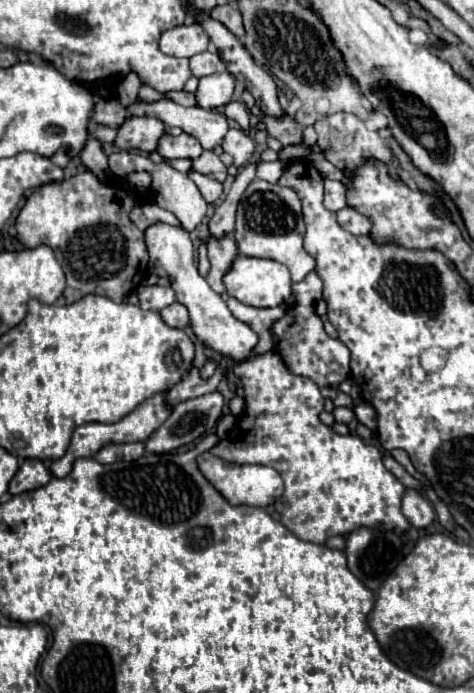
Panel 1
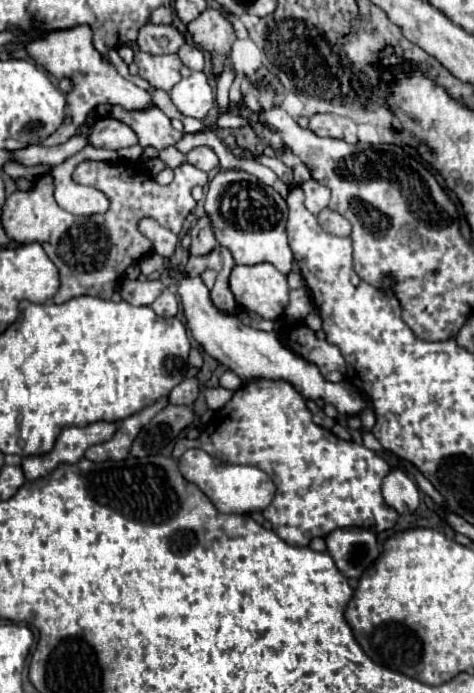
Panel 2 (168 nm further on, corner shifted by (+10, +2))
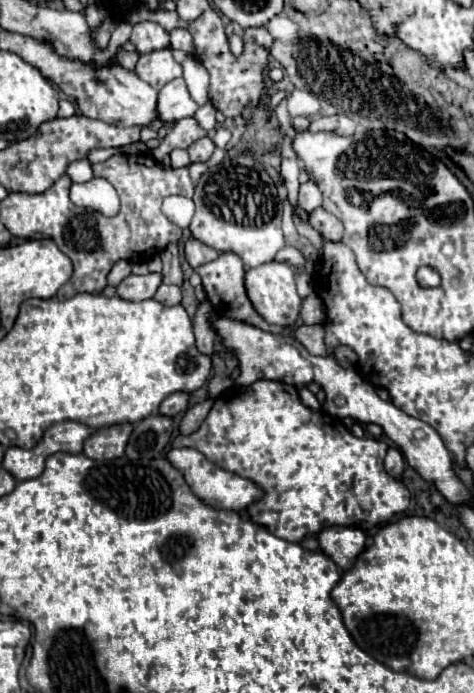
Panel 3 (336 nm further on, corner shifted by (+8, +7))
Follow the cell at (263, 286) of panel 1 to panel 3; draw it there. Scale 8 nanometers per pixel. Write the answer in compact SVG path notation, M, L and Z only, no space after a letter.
M267 262L257 268L249 268L245 274L245 286L247 286L247 296L251 304L255 306L255 310L265 322L281 328L291 328L297 324L303 298L297 294L295 274L287 262Z

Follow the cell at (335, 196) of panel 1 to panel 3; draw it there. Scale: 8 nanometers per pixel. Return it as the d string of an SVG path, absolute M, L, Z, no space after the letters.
M305 182L299 186L299 208L305 212L313 212L315 208L321 206L321 192L313 182Z

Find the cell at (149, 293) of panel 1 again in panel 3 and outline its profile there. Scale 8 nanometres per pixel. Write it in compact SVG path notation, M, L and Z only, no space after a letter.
M145 274L145 276L127 276L117 286L117 296L131 302L141 302L153 298L157 288L161 286L161 274Z

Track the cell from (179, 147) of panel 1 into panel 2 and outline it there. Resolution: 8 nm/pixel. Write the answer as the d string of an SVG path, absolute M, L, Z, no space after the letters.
M99 105L95 111L89 113L87 125L91 125L95 119L101 117L113 117L123 123L127 123L139 137L141 147L155 147L157 151L163 151L171 145L177 145L183 139L183 131L175 131L171 127L169 117L159 107L149 107L143 111L125 111L121 107L111 105Z

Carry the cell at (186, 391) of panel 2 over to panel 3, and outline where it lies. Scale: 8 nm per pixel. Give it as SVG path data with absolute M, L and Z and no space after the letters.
M175 392L175 394L171 394L169 398L165 398L165 400L161 402L159 414L173 418L173 416L181 414L181 412L187 408L187 402L189 402L189 394L185 394L185 392Z

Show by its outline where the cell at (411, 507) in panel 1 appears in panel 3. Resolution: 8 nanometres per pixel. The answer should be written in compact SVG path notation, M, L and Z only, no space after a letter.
M387 448L387 456L385 456L385 470L395 476L401 478L403 476L403 468L405 468L405 460L401 456L401 452L397 448Z

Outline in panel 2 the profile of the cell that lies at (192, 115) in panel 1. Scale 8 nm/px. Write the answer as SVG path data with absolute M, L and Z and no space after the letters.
M85 25L41 35L37 41L27 43L25 49L45 71L53 73L57 79L63 79L63 77L73 79L73 89L67 93L67 103L69 103L69 115L77 127L85 123L89 111L93 111L97 105L119 105L119 107L125 107L125 111L141 111L145 107L155 105L147 91L123 79L117 73L117 69L109 65L105 55L95 51L91 43L91 29Z

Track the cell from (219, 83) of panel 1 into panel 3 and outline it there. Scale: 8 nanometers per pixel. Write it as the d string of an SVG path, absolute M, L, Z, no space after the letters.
M175 78L169 84L165 84L159 90L159 100L157 100L157 114L159 120L163 122L173 122L181 118L189 118L197 112L197 102L189 96L185 80Z

